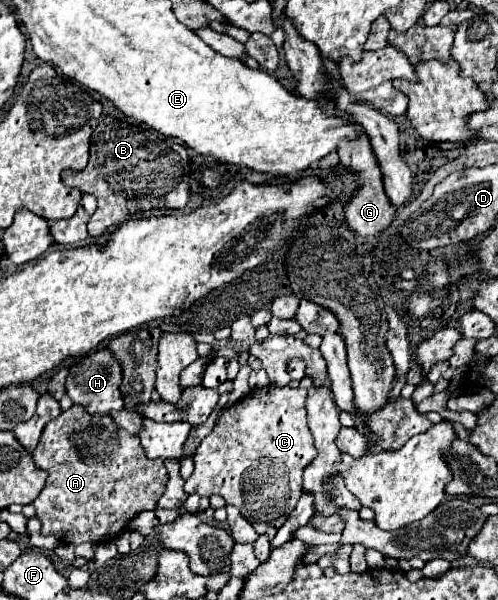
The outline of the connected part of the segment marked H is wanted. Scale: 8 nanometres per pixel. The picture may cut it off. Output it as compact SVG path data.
M106 348L94 350L90 356L84 356L80 362L70 366L70 374L66 378L66 394L88 414L110 414L112 410L122 410L122 396L118 394L120 376L122 374L118 364L114 358L110 358L110 354L106 354Z

